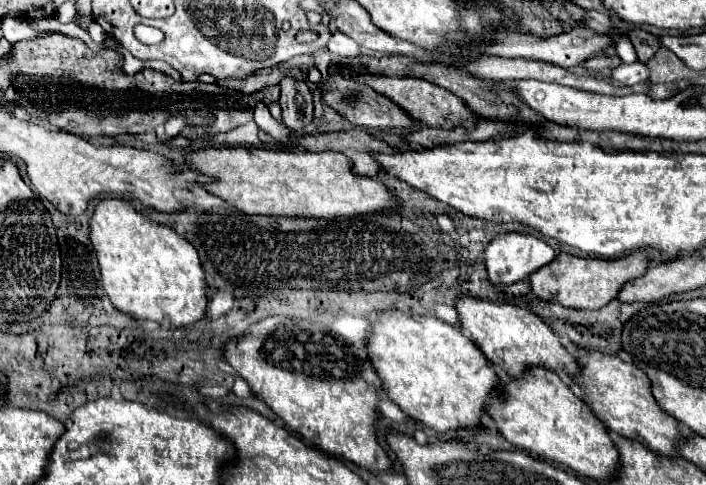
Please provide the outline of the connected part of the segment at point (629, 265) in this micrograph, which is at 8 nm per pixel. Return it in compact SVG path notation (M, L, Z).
M638 250L632 252L628 256L622 258L578 258L578 256L570 256L570 254L558 254L548 266L536 270L536 274L530 276L530 286L532 292L538 298L544 298L548 302L560 302L562 306L572 306L572 308L580 308L580 310L596 310L606 306L610 300L614 300L620 292L620 288L634 280L640 278L640 274L644 274L650 266L650 256L646 250Z

